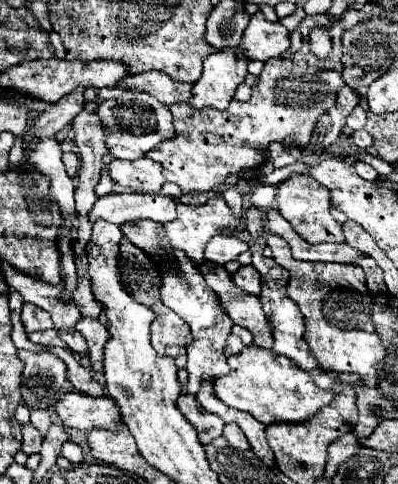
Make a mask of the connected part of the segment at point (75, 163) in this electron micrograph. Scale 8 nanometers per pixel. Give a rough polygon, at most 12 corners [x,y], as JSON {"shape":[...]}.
{"shape":[[67,152],[63,156],[69,176],[75,178],[79,172],[77,154]]}

